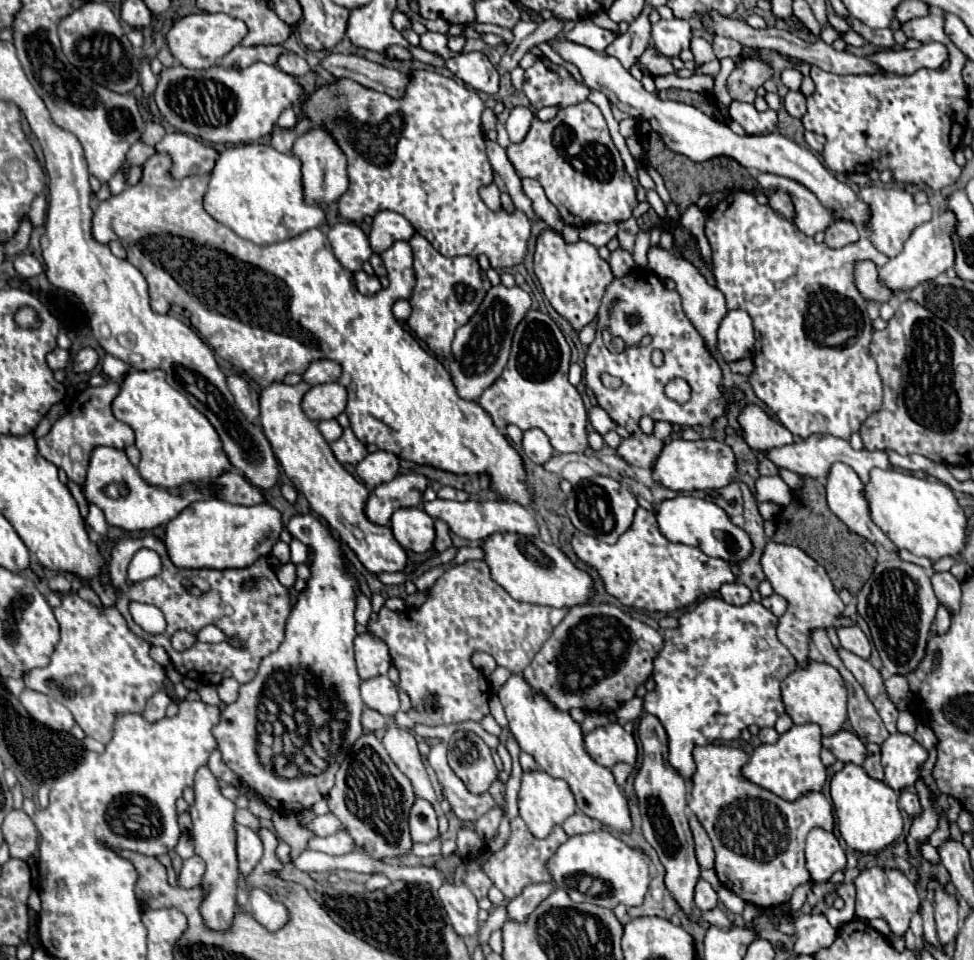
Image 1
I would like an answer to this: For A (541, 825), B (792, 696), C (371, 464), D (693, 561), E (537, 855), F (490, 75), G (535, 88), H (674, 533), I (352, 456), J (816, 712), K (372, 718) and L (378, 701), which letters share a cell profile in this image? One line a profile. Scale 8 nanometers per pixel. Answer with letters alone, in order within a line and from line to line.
A
B J
C
D
E
F
G
H
I
K
L

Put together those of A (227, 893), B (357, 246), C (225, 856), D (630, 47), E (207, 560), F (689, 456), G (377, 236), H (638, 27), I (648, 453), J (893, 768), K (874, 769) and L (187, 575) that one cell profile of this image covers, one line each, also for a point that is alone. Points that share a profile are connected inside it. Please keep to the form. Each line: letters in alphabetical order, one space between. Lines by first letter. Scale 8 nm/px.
A C
B
D H
E
F
G
I
J
K
L

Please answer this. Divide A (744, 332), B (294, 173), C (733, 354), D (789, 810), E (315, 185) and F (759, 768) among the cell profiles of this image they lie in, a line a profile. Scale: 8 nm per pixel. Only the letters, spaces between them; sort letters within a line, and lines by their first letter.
A C
B
D
E
F

